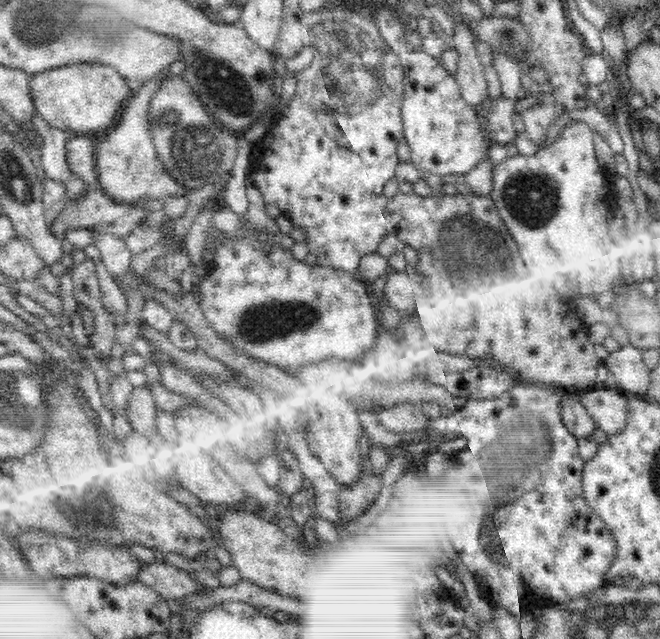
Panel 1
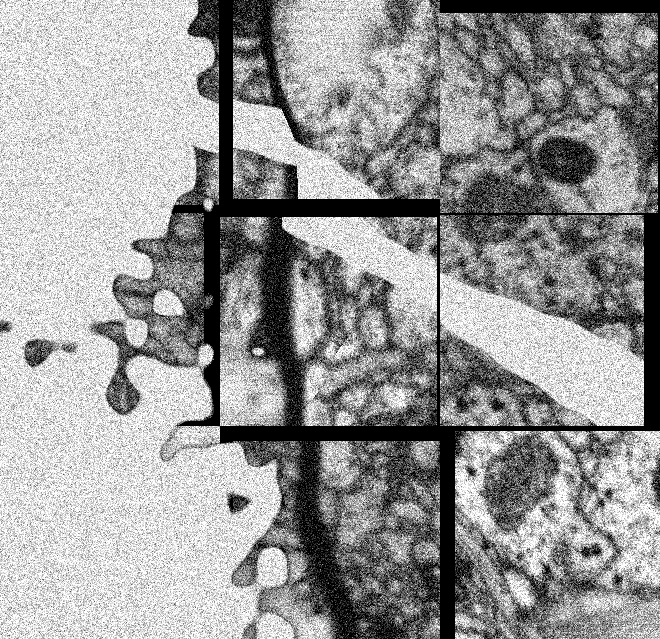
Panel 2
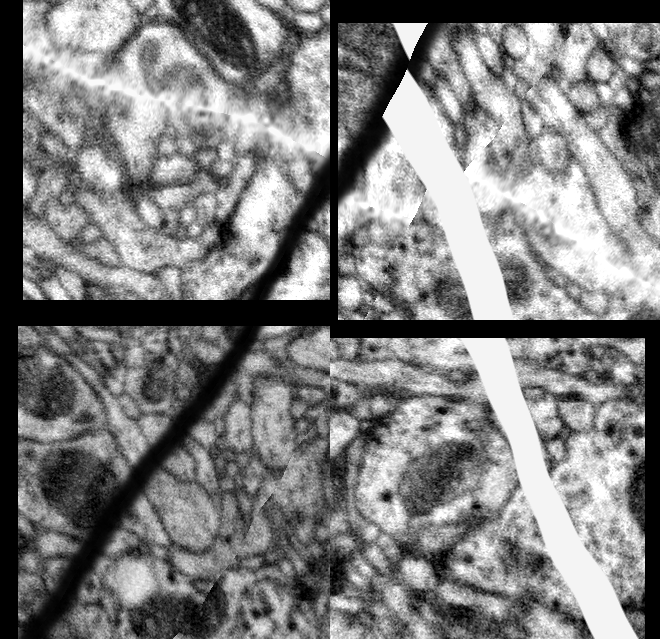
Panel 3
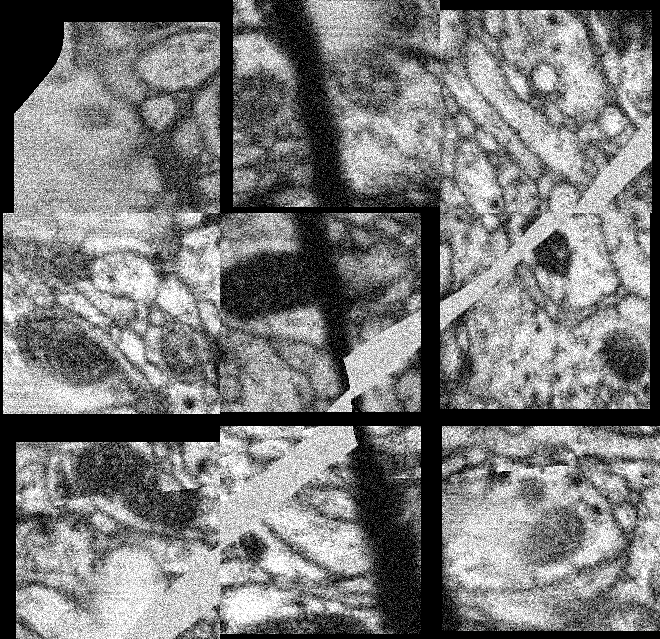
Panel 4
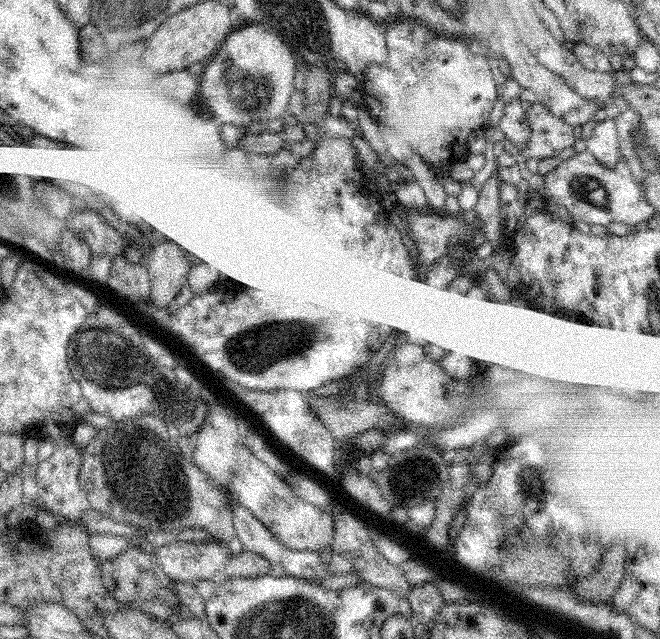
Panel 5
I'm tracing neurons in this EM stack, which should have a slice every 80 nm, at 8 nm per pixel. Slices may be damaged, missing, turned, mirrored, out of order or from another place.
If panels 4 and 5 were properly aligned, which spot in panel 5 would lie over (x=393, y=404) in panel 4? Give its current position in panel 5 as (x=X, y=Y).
(x=434, y=387)

